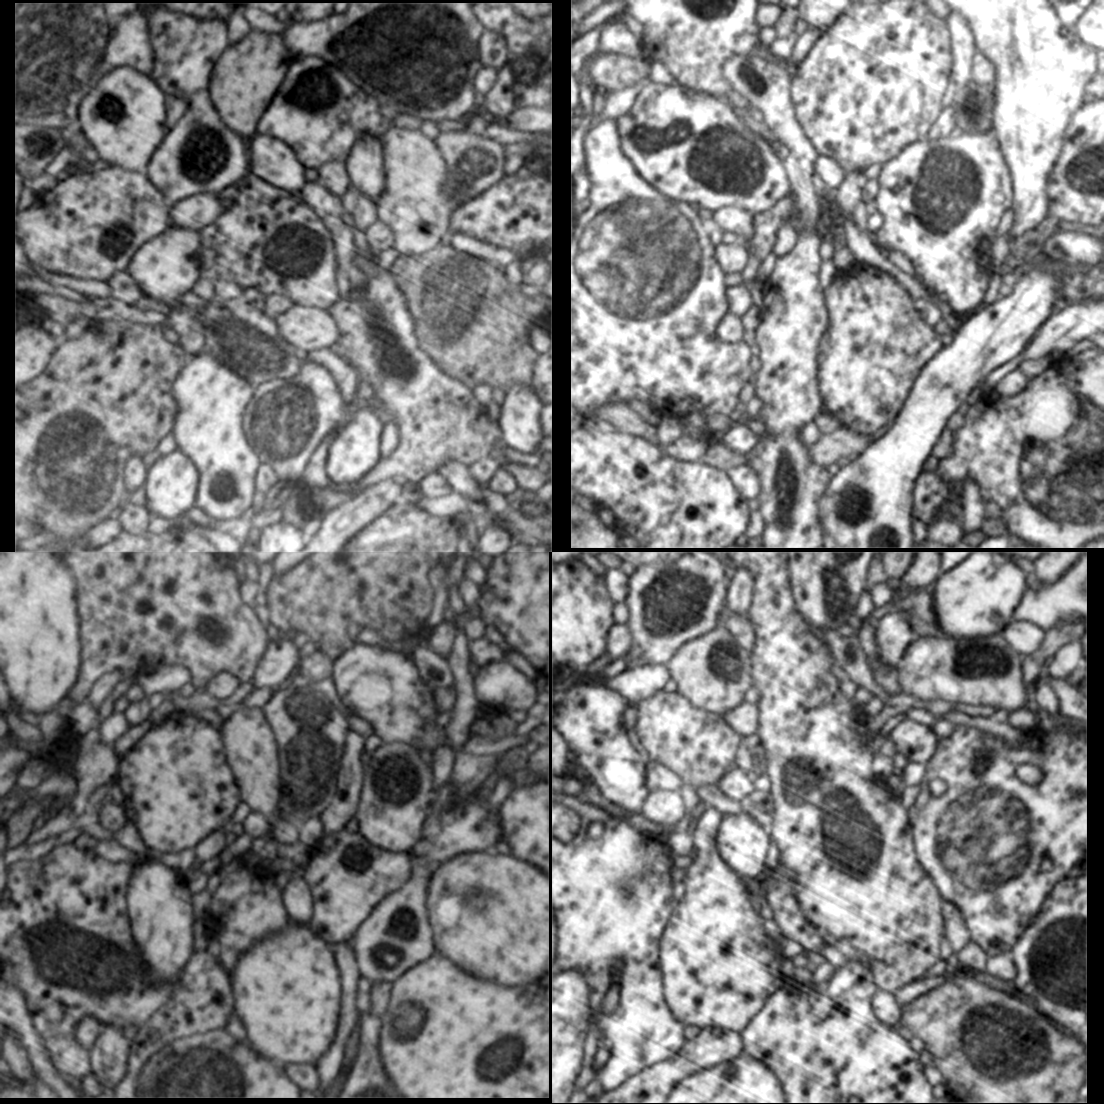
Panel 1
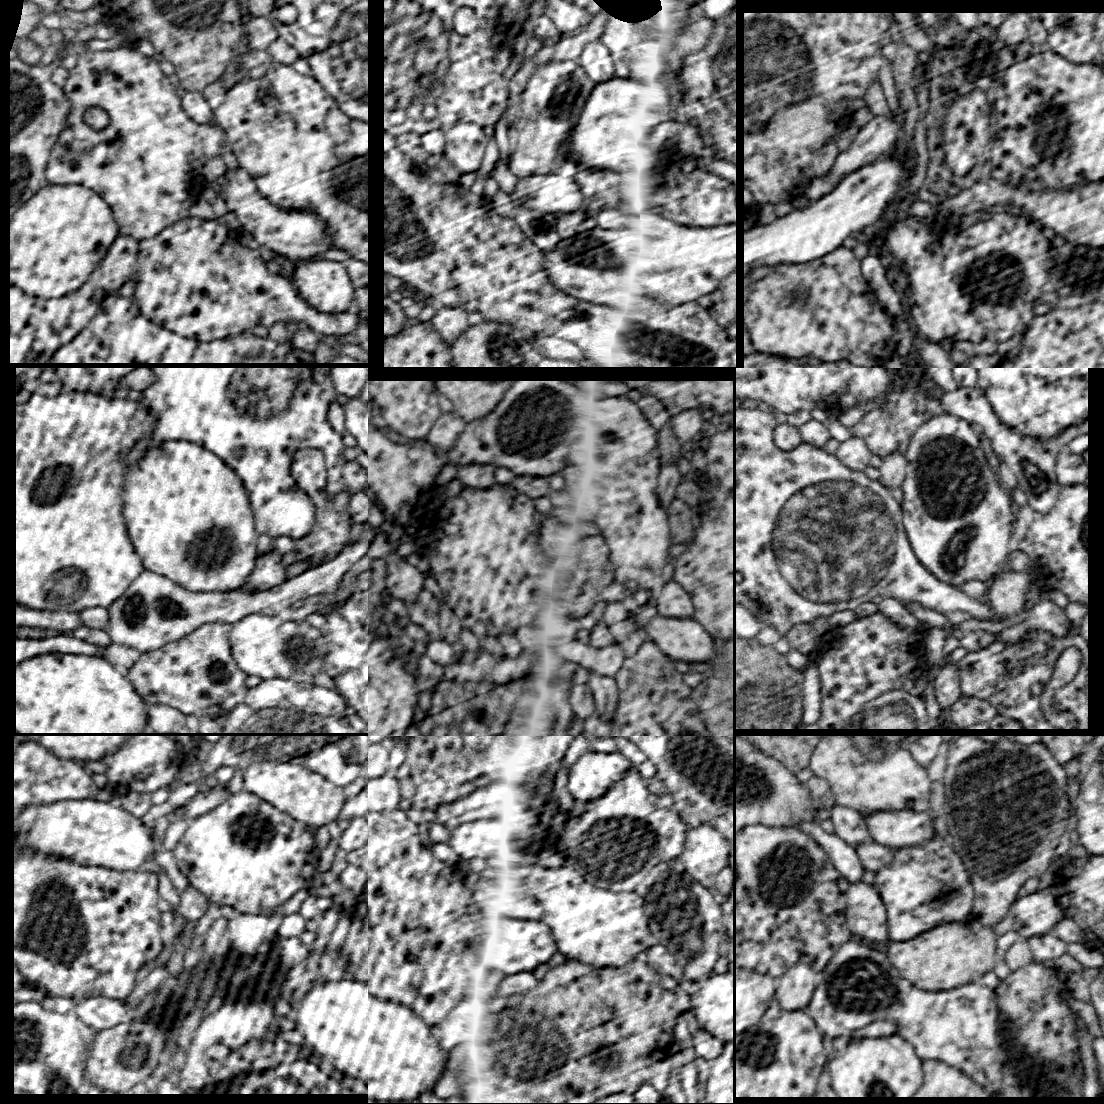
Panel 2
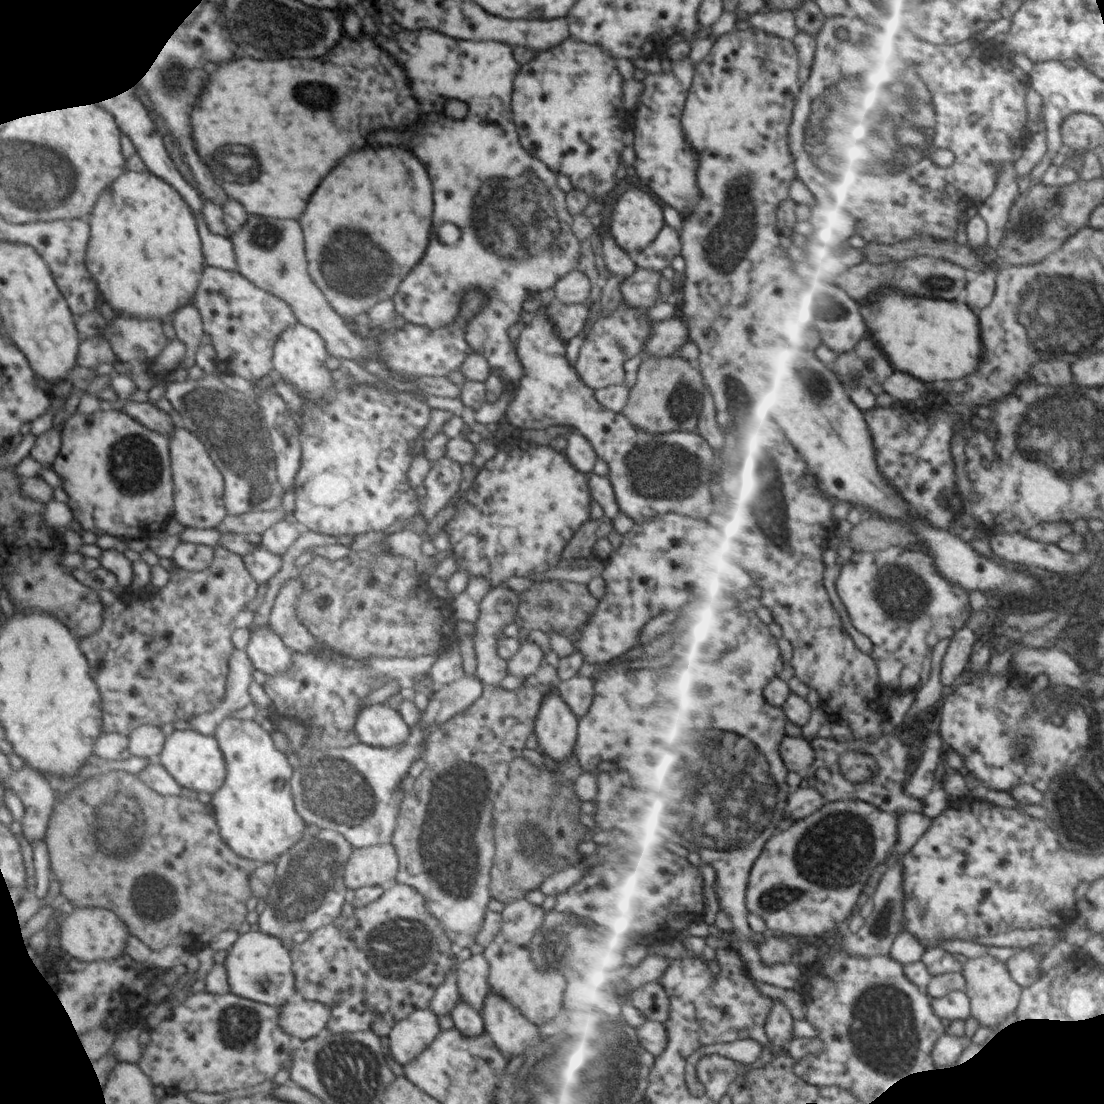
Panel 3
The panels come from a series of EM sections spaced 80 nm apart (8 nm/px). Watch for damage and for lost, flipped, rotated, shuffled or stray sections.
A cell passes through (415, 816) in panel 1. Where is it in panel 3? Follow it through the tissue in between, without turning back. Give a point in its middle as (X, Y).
(298, 353)

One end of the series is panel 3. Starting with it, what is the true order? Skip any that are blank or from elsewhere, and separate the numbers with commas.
3, 2, 1

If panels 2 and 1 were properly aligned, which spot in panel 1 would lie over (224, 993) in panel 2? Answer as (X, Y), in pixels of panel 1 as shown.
(35, 773)

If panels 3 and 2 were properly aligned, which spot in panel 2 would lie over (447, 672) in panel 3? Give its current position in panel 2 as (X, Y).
(583, 703)

